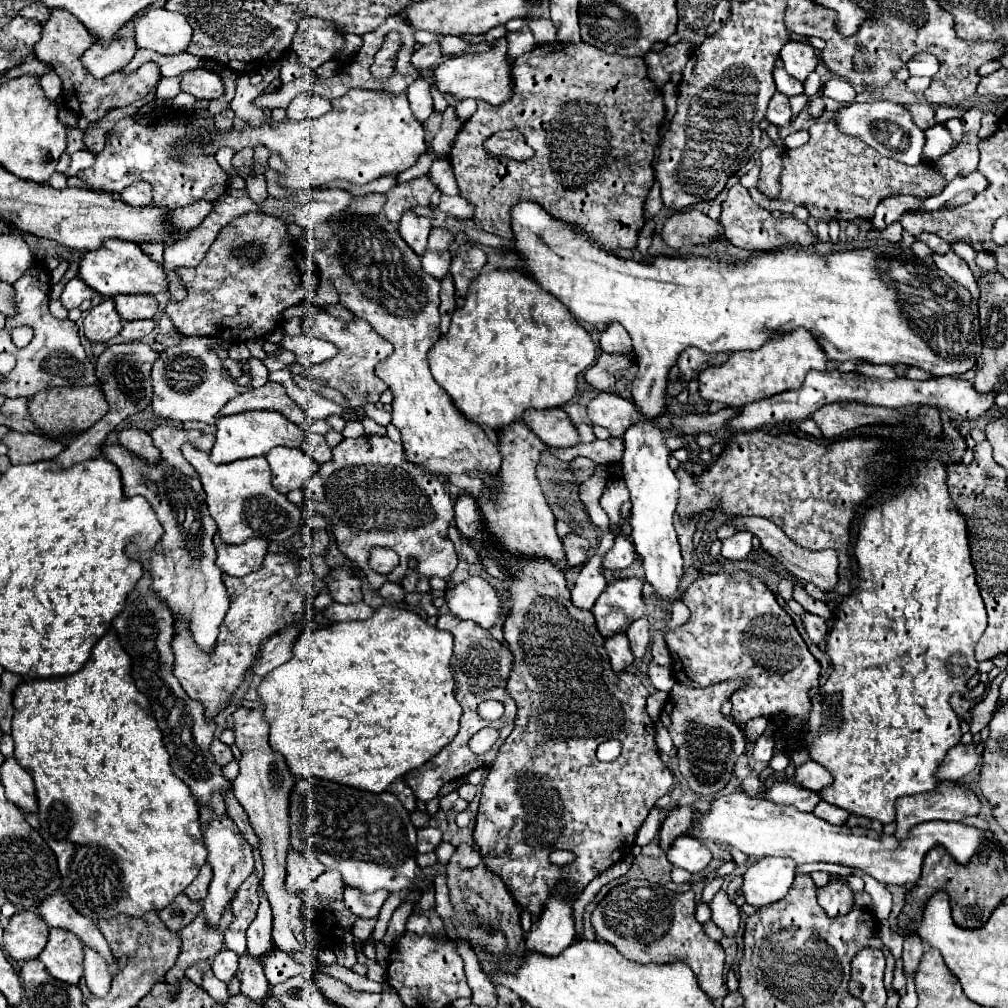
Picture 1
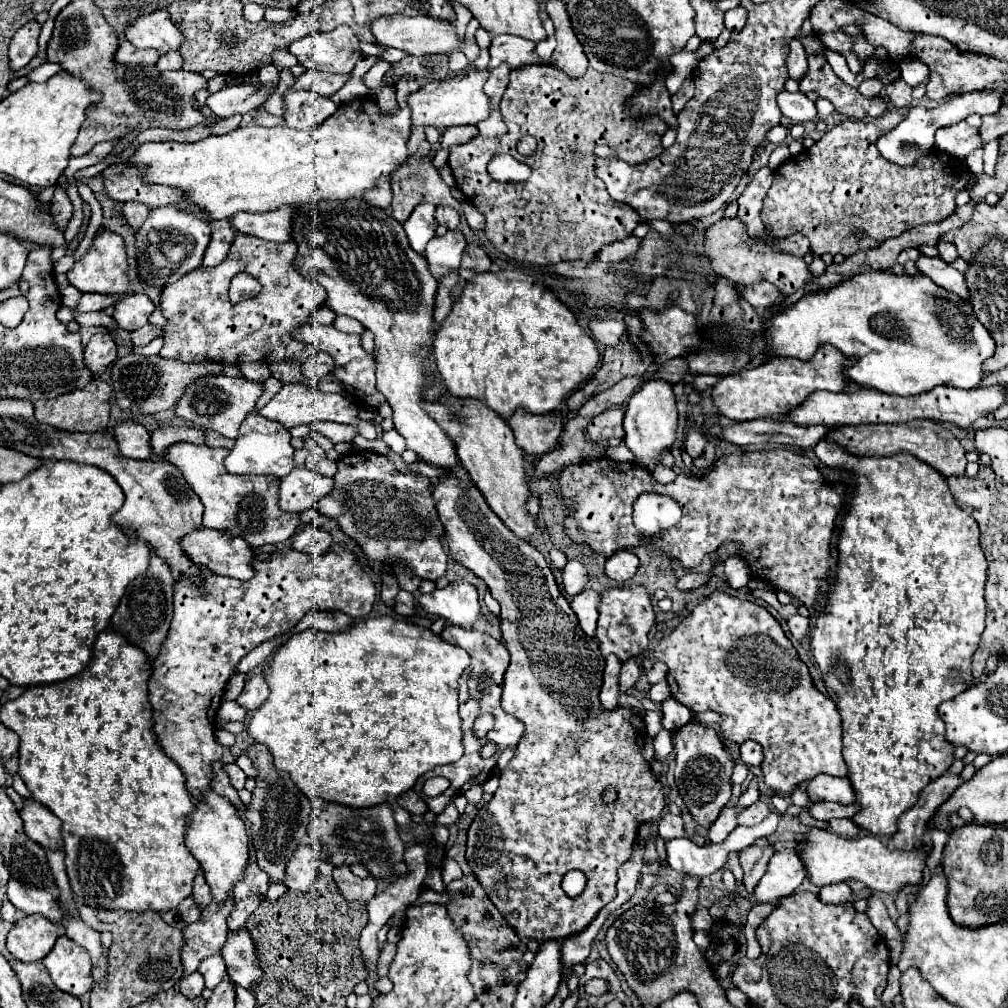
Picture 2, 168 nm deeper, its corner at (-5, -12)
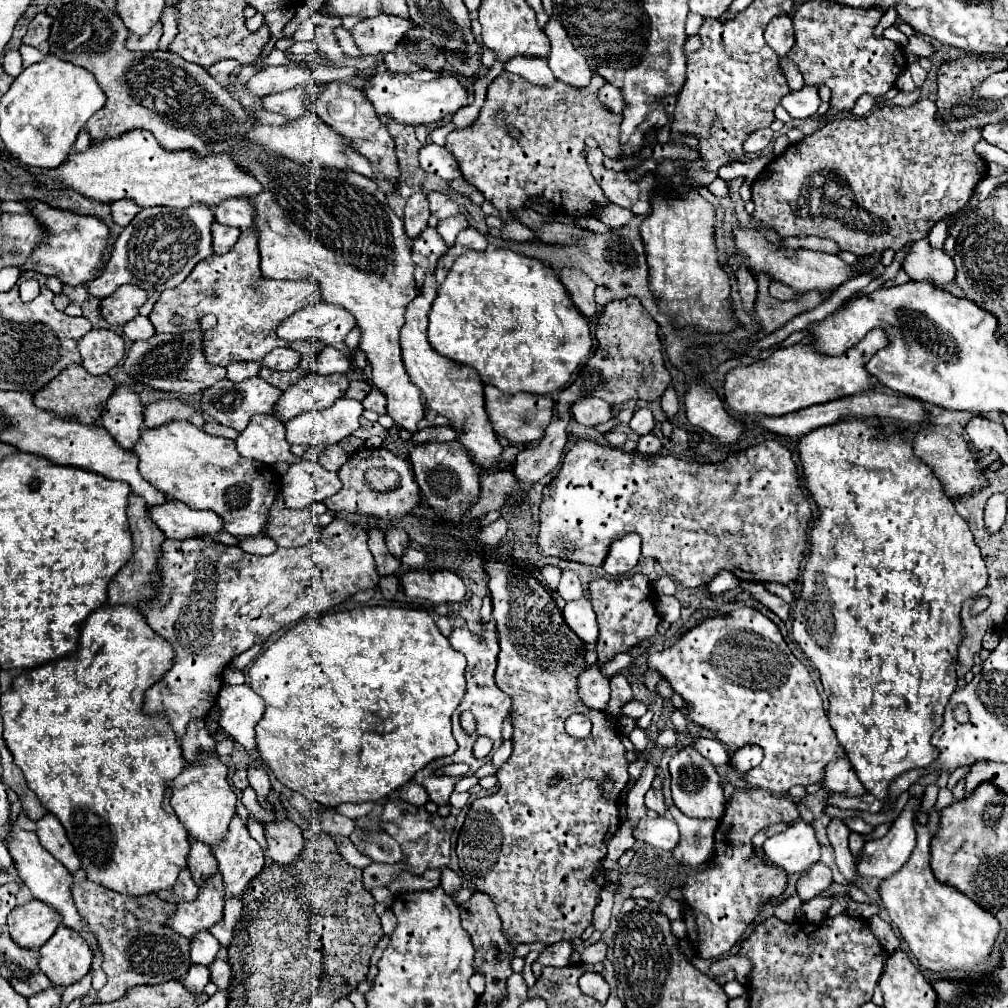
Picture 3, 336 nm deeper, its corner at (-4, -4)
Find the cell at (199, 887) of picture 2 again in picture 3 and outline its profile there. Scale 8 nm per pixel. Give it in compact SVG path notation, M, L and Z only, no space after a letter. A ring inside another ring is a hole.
M190 840L188 870L190 870L198 888L202 888L206 884L206 880L218 872L218 862L206 844Z

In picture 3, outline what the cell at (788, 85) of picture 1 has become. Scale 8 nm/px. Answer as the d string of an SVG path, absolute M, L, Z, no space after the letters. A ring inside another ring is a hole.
M804 86L800 90L792 90L786 96L782 96L780 104L792 118L810 118L816 114L820 106L820 96L814 86Z

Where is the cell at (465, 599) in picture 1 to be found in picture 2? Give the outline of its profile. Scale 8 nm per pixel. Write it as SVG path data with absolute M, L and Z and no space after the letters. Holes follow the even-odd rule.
M465 580L451 582L449 586L437 588L431 594L421 594L419 606L429 614L437 614L451 620L451 624L467 628L481 618L477 588Z

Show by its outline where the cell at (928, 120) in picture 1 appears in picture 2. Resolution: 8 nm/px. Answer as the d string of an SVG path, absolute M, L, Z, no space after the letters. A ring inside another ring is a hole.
M967 122L943 126L935 134L935 148L955 158L967 158L969 152L983 146L985 142L979 138L979 128L973 128Z

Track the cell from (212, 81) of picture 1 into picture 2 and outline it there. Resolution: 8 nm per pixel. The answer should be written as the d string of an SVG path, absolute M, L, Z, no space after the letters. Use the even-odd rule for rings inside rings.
M237 84L227 86L207 98L207 108L221 118L229 118L233 114L245 114L261 106L273 90L269 86L255 86L255 84Z

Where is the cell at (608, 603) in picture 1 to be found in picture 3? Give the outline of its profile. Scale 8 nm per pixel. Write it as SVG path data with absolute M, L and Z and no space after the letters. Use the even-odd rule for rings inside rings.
M632 574L622 580L594 580L588 586L590 600L596 613L600 636L596 642L598 662L604 664L612 660L618 652L626 652L644 638L656 634L660 618L656 616L657 595L644 574Z

